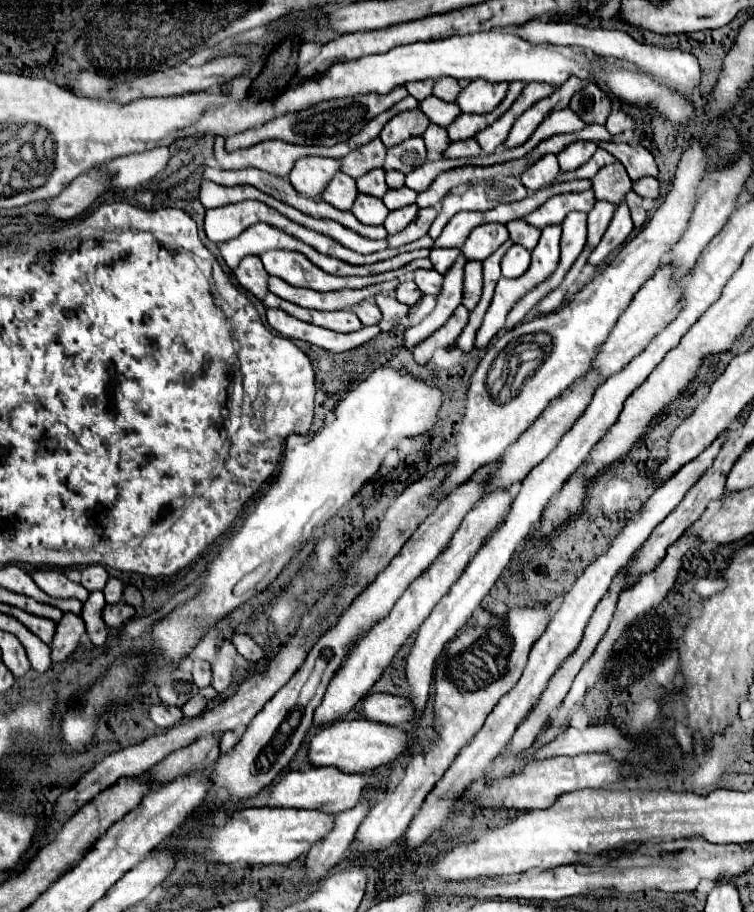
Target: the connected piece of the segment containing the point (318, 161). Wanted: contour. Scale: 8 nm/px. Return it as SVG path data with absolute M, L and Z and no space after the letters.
M302 157L290 171L290 183L300 195L316 199L322 195L322 191L332 181L338 169L340 169L340 159Z

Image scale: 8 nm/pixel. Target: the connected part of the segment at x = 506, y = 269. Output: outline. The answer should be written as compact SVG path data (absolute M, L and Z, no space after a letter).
M512 245L506 255L502 257L502 275L504 277L520 277L530 265L530 251L526 251L522 245Z

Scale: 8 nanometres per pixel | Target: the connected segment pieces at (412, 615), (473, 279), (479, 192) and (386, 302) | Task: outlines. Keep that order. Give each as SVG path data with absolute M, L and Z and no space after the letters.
M496 489L490 491L484 499L476 503L476 507L464 517L460 529L454 533L448 547L436 557L436 561L418 577L414 583L408 585L408 589L402 593L402 597L396 601L392 611L380 619L364 637L360 643L352 647L352 653L346 657L346 663L340 667L340 671L330 681L330 687L326 689L326 695L318 709L314 711L314 725L326 725L336 719L342 719L346 713L350 713L360 699L364 699L370 691L370 687L380 679L380 675L386 671L386 667L392 663L398 649L406 643L406 639L420 629L424 619L430 615L434 605L450 591L454 581L464 573L470 559L476 555L476 551L484 545L484 541L494 533L498 523L502 523L506 511L512 505L512 491L510 489Z
M468 261L464 269L464 297L462 305L470 311L478 305L482 295L482 261Z
M504 177L504 179L470 185L468 191L462 195L448 193L442 201L442 211L434 219L428 235L432 239L436 239L440 235L440 231L444 229L444 225L448 223L448 219L460 211L488 211L500 203L520 201L526 195L528 195L526 187L516 177Z
M378 295L376 297L376 305L382 311L382 321L380 321L380 329L382 331L394 329L410 311L408 305L402 305L394 297L388 297L388 295Z

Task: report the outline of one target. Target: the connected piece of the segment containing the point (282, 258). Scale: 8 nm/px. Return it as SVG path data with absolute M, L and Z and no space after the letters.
M268 251L268 253L262 255L260 259L262 259L264 269L268 271L268 275L280 277L280 279L284 279L286 283L290 283L290 285L294 285L294 287L308 287L308 289L314 289L314 291L362 289L362 287L368 287L368 285L374 285L374 283L382 283L382 281L396 279L396 277L408 273L408 271L416 271L416 269L432 269L430 259L416 259L416 261L408 263L406 267L400 267L400 269L396 269L396 271L388 271L388 273L380 273L380 275L368 275L368 277L336 277L336 275L330 275L330 273L322 271L320 267L314 267L314 263L310 263L304 255L298 255L296 251Z

